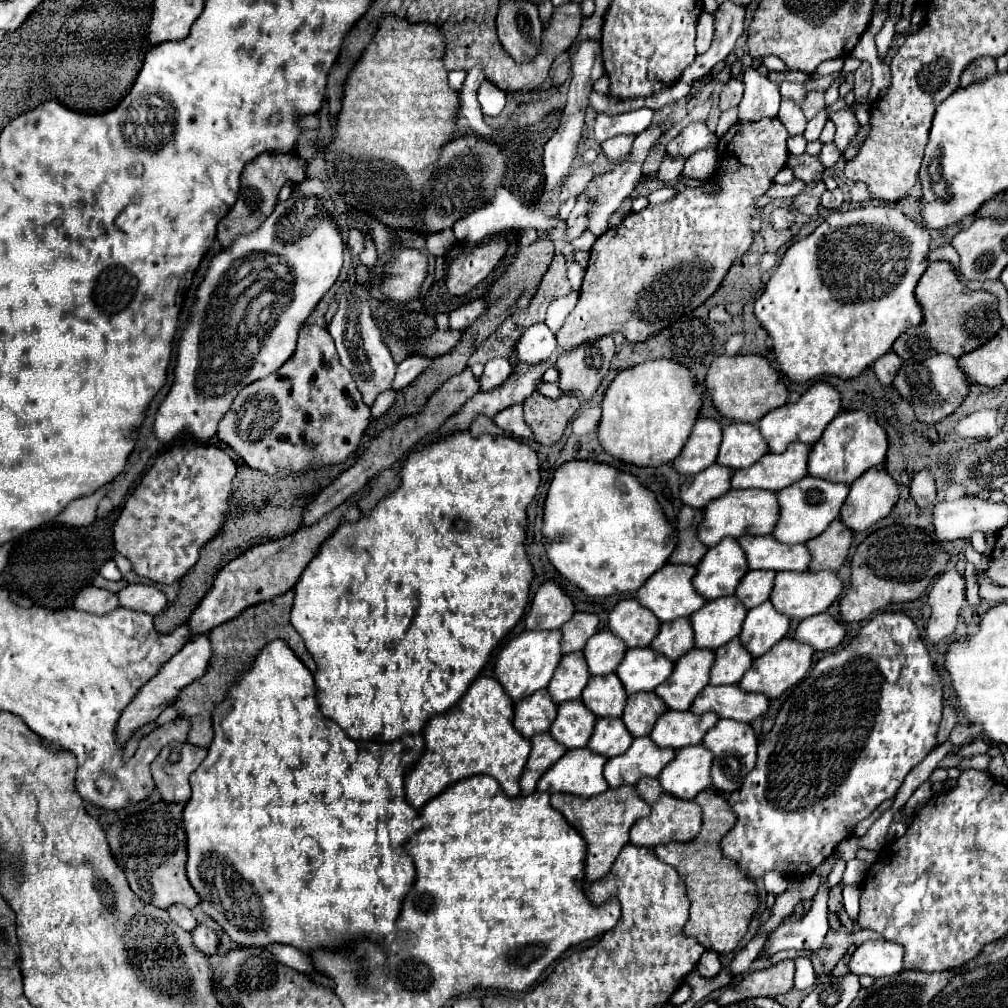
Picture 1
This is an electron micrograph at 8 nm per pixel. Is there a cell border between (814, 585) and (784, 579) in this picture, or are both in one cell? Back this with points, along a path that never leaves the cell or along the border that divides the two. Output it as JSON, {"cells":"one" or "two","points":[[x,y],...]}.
{"cells":"one","points":[[799,580]]}

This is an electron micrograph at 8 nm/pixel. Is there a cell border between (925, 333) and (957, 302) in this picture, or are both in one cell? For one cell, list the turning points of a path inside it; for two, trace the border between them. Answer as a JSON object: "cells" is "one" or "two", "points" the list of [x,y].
{"cells":"one","points":[[934,330]]}

